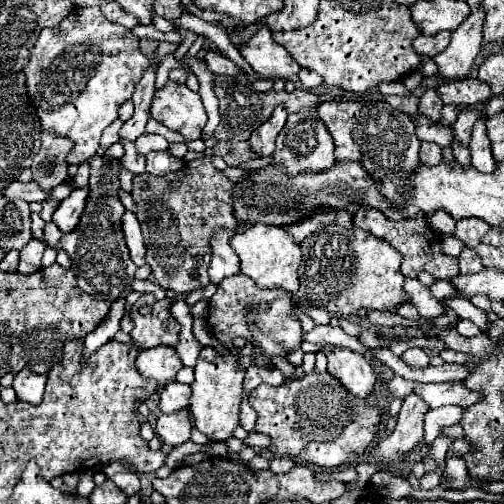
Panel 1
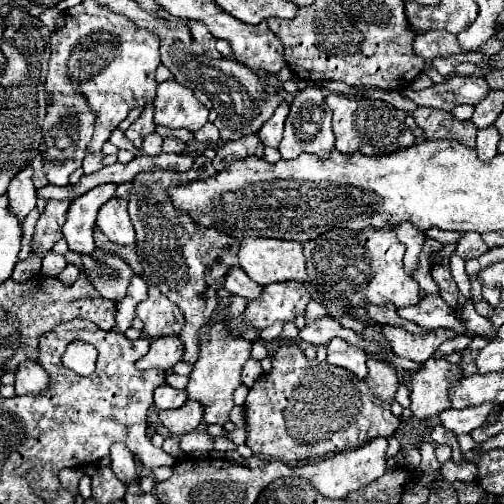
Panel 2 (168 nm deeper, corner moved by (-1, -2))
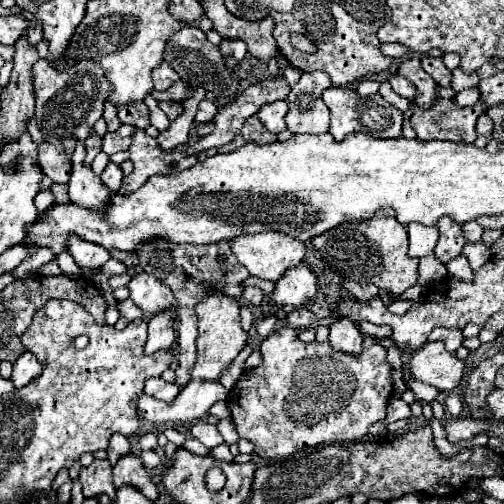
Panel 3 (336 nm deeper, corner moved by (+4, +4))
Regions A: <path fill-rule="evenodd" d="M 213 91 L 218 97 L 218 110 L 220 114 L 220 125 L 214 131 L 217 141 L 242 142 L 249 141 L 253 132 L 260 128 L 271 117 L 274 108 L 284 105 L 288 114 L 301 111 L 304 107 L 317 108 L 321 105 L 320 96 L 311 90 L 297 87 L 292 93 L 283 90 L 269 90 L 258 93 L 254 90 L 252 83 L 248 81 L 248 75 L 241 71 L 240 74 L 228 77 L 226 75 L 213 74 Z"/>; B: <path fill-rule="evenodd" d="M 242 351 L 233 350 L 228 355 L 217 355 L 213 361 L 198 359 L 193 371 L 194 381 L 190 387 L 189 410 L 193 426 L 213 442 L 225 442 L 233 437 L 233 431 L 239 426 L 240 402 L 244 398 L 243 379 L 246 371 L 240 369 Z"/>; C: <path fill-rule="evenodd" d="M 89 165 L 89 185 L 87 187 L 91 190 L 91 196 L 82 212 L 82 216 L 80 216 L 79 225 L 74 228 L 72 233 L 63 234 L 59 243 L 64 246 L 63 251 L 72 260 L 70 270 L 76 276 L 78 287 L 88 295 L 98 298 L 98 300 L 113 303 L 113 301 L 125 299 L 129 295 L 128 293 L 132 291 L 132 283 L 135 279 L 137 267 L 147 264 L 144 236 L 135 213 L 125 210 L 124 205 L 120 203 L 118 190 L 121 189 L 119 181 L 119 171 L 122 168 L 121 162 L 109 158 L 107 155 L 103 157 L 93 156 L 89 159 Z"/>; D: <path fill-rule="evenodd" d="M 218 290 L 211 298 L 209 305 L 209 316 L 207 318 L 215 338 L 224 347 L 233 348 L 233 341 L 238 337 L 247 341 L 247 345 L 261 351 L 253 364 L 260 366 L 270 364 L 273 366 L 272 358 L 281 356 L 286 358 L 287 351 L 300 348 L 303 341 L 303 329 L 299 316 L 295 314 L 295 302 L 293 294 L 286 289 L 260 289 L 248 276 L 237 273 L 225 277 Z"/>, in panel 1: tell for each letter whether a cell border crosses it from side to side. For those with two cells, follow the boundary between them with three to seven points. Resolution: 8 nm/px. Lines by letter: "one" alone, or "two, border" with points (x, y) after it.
A: one
B: one
C: two, border (125, 210), (120, 215), (120, 229), (129, 257), (137, 266)
D: one

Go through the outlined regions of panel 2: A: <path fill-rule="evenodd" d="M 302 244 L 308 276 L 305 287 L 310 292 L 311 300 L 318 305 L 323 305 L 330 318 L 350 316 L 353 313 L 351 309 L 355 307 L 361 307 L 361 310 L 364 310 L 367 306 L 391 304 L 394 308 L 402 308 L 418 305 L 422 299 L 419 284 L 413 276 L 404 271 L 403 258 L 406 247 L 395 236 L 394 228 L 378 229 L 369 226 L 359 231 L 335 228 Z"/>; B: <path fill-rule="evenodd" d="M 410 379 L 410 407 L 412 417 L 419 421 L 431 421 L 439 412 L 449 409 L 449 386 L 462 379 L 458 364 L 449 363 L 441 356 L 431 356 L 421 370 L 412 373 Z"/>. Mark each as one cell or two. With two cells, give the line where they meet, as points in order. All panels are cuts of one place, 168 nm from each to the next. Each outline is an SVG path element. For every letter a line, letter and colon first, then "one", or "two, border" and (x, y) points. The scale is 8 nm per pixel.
A: one
B: one

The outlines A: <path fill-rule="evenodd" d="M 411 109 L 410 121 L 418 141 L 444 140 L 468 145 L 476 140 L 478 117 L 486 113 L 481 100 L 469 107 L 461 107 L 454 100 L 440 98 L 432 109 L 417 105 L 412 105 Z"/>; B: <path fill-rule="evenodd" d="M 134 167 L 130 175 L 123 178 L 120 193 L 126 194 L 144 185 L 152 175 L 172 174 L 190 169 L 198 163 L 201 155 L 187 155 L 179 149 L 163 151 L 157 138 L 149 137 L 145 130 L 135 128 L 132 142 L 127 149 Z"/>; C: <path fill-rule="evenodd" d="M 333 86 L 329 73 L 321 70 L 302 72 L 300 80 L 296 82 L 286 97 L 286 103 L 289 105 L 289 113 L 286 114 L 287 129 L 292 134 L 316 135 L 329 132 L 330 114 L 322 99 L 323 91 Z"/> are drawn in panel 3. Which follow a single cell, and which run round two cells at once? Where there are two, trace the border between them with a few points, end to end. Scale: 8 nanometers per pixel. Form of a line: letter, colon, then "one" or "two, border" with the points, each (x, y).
A: one
B: one
C: one

